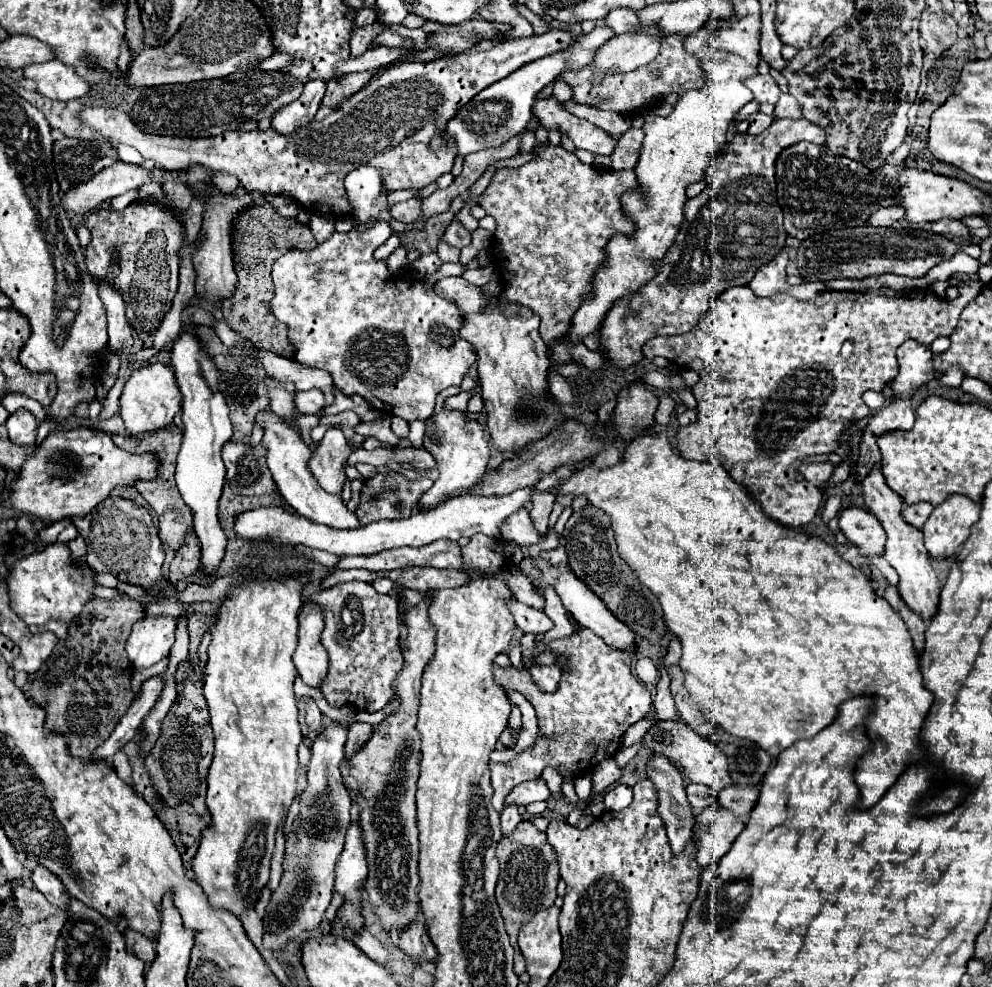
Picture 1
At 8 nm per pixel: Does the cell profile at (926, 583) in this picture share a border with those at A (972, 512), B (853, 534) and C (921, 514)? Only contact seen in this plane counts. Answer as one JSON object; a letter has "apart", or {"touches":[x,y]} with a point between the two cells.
{"A":{"touches":[924,545]},"B":{"touches":[882,526]},"C":{"touches":[905,520]}}

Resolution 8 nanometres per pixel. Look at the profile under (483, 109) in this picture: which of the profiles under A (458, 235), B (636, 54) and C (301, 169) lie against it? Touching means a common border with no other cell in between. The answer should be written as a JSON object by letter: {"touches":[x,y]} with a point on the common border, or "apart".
{"A":"apart","B":{"touches":[600,47]},"C":{"touches":[505,77]}}

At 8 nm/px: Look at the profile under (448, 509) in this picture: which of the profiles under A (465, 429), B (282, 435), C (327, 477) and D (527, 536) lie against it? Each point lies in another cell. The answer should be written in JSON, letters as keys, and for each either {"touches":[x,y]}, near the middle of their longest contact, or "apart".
{"A":{"touches":[435,506]},"B":{"touches":[320,524]},"C":"apart","D":{"touches":[508,517]}}

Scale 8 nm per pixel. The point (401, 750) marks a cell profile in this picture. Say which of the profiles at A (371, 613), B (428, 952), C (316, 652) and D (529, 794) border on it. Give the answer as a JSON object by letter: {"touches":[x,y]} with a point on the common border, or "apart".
{"A":{"touches":[401,655]},"B":{"touches":[409,924]},"C":"apart","D":"apart"}

